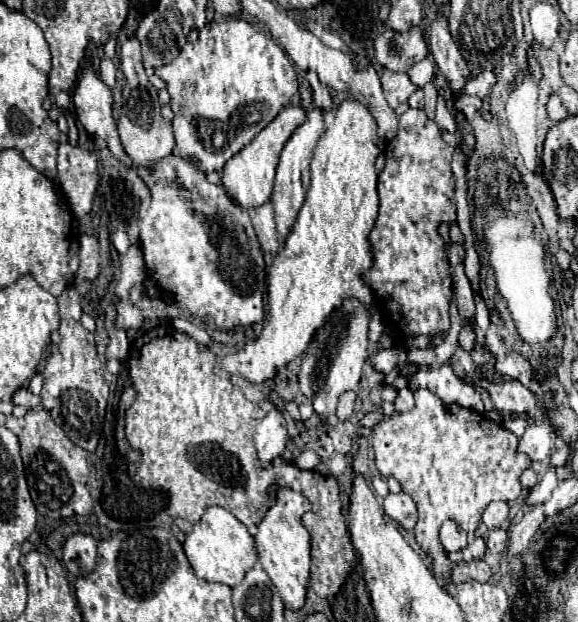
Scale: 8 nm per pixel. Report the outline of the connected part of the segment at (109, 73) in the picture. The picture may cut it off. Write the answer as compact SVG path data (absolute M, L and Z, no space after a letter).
M102 59L100 63L100 79L112 89L114 81L116 81L116 67L112 63L112 59Z

